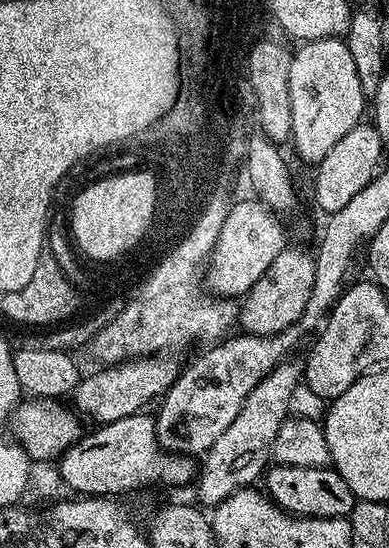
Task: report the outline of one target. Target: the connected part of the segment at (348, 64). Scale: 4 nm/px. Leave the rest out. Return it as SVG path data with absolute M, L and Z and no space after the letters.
M329 37L328 39L320 39L319 41L307 41L299 44L293 50L290 58L290 70L288 71L288 95L290 96L290 106L292 107L292 117L290 123L290 141L294 149L298 152L298 157L302 161L311 161L311 163L317 163L324 159L324 155L328 155L328 151L332 151L332 147L336 147L336 143L340 139L344 139L344 135L348 135L348 131L352 131L352 127L356 127L362 120L362 108L367 108L368 96L365 91L361 89L360 78L356 71L356 62L352 59L352 54L349 50L347 42L345 40Z

